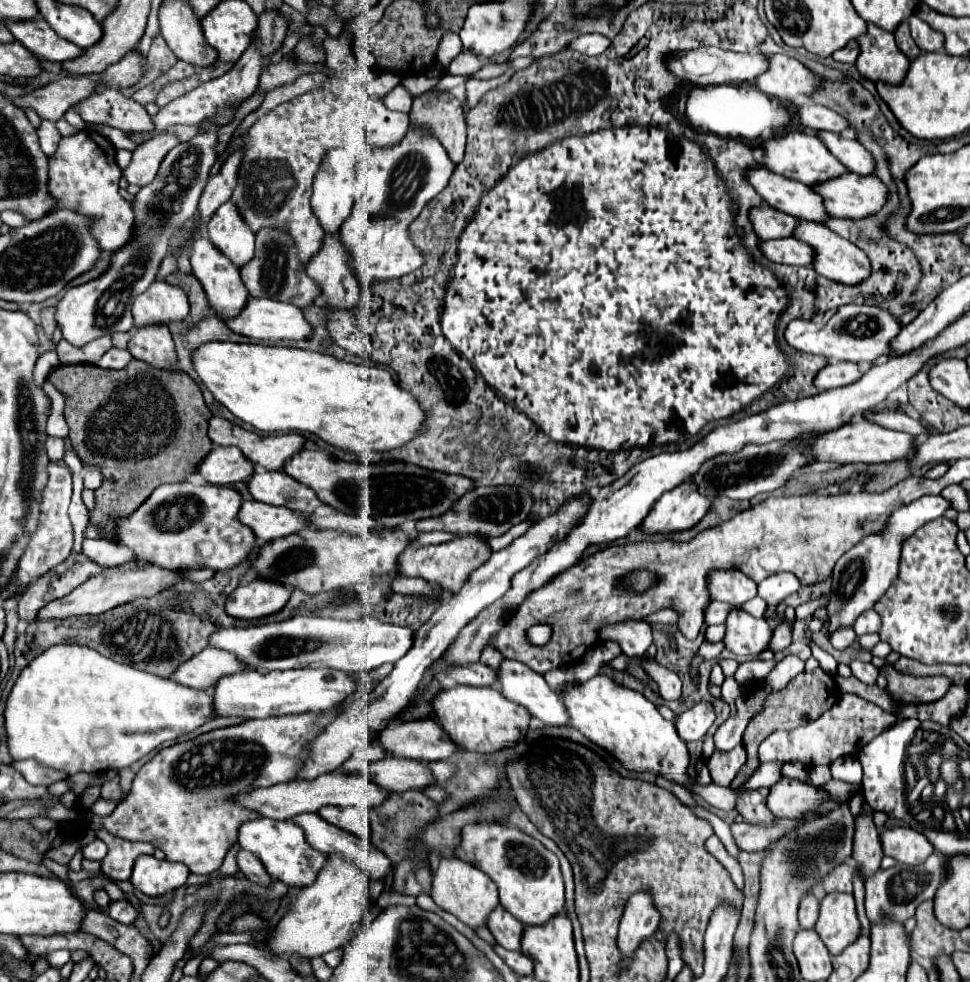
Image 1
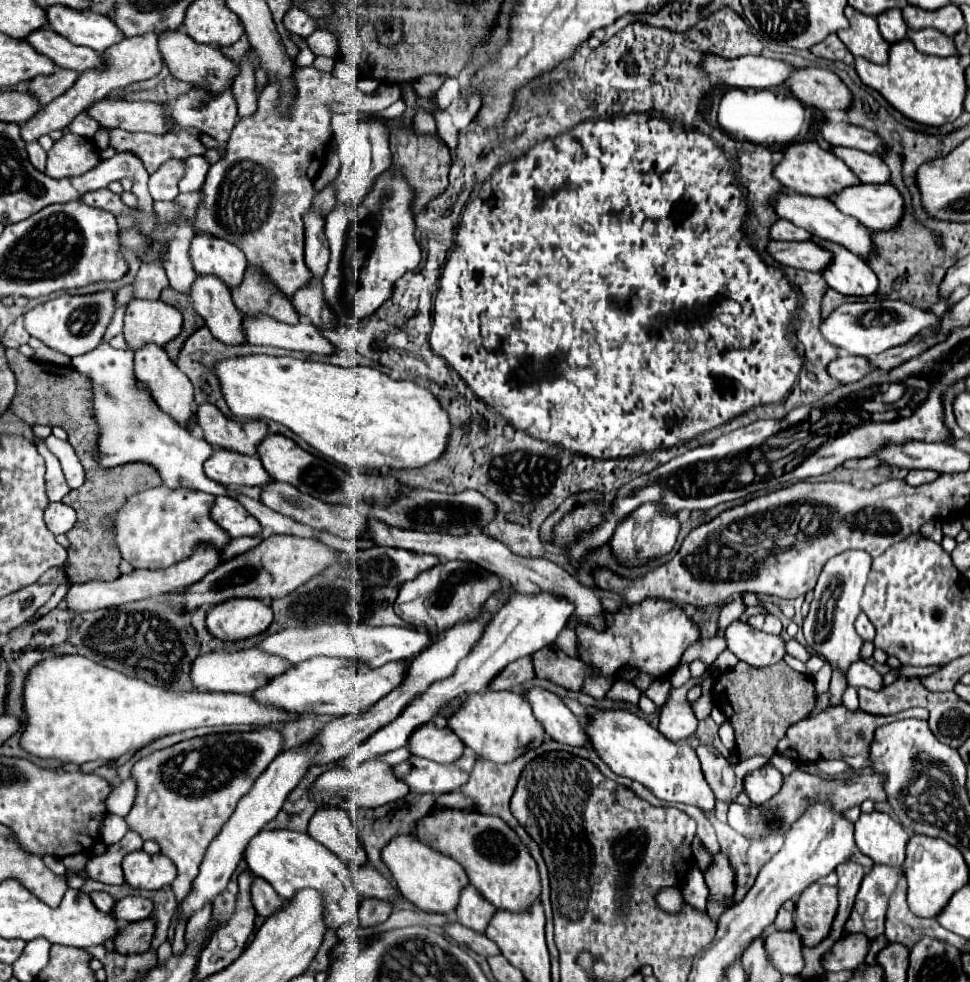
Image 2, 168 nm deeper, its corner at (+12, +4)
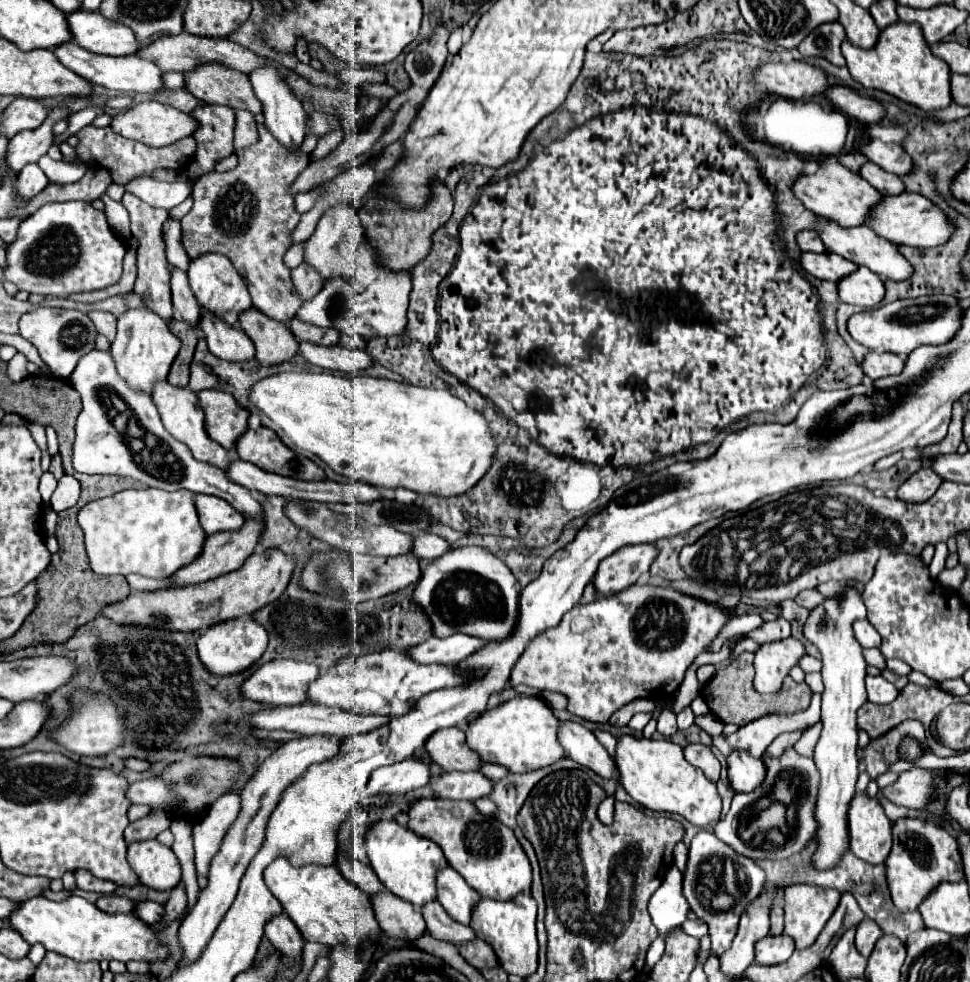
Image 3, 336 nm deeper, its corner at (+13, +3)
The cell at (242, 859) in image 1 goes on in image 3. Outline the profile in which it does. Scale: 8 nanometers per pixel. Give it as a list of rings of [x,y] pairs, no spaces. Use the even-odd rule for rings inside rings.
[[[278,914],[272,920],[268,920],[264,934],[278,950],[282,950],[282,954],[286,958],[290,958],[290,962],[294,962],[302,954],[304,940],[302,940],[296,924],[288,916]]]

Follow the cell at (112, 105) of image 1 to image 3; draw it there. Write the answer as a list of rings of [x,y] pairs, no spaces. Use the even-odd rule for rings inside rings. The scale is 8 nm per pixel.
[[[150,100],[150,102],[140,102],[134,108],[128,108],[124,112],[118,112],[116,116],[112,116],[110,128],[124,138],[134,138],[148,146],[168,146],[184,136],[190,136],[196,130],[196,122],[190,114],[184,114],[172,106],[162,104],[162,102]]]

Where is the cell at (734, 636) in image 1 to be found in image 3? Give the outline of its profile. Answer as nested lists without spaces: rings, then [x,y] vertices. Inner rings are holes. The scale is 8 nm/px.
[[[792,636],[760,644],[760,648],[754,652],[754,688],[764,694],[776,692],[782,686],[782,680],[788,676],[788,670],[798,664],[798,658],[804,652],[804,646]]]

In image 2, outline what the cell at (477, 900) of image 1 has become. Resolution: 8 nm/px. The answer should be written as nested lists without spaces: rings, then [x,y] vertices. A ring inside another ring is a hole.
[[[413,835],[395,837],[395,841],[381,851],[381,859],[391,871],[391,877],[395,879],[399,893],[421,911],[443,913],[443,915],[453,913],[463,887],[469,885],[467,873],[455,859],[419,843],[417,837]]]

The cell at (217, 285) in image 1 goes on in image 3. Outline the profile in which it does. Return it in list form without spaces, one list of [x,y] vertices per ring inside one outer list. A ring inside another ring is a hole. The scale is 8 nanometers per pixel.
[[[204,310],[200,316],[200,328],[214,356],[230,362],[244,362],[254,358],[254,344],[238,326],[230,326],[224,320],[218,320],[218,316],[212,312]]]

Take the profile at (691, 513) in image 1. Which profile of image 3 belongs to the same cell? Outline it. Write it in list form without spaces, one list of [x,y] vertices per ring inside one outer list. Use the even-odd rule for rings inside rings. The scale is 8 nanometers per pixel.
[[[626,544],[618,548],[598,566],[594,576],[598,594],[606,596],[608,592],[620,592],[636,584],[642,576],[648,574],[650,564],[656,560],[656,556],[656,544]]]

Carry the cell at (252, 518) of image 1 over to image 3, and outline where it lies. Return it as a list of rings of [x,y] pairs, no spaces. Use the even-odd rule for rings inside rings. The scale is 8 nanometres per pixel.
[[[196,496],[196,510],[200,516],[200,524],[206,534],[216,532],[238,532],[238,528],[244,526],[244,516],[240,512],[234,512],[230,504],[224,500],[218,500],[216,496]]]

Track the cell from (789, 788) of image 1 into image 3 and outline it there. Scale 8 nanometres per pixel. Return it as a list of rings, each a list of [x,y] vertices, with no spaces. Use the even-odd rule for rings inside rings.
[[[734,752],[728,756],[728,778],[736,792],[754,792],[766,780],[764,760],[752,758],[746,752]]]

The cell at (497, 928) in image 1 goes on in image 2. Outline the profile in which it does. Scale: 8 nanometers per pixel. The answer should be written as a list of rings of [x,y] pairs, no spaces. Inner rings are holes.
[[[471,885],[463,889],[463,895],[455,907],[457,921],[479,933],[485,933],[485,927],[493,913],[495,907],[491,907],[491,903],[487,903],[487,899],[483,899],[483,895],[479,895],[479,891],[475,891],[475,887]]]

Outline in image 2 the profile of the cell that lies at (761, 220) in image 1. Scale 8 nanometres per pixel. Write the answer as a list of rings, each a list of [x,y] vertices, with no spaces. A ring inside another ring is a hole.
[[[779,219],[779,223],[771,227],[771,239],[775,241],[811,241],[813,237],[807,235],[807,231],[795,227],[791,221]]]

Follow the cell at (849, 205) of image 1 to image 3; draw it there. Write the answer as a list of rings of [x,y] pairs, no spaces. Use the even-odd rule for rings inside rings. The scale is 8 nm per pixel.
[[[902,192],[900,196],[882,196],[882,200],[870,210],[870,220],[866,220],[866,226],[872,228],[878,236],[890,240],[892,244],[906,244],[918,248],[938,246],[946,242],[954,230],[954,226],[946,220],[938,206],[914,192]]]

